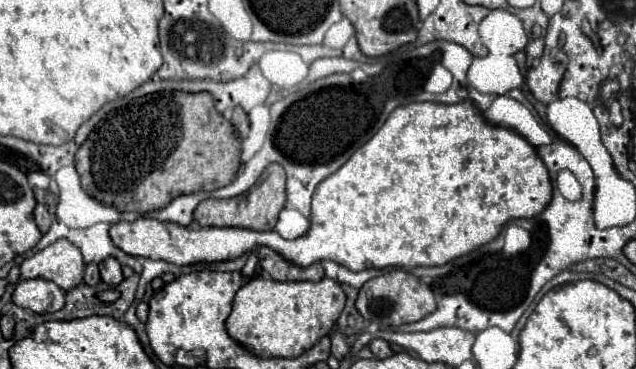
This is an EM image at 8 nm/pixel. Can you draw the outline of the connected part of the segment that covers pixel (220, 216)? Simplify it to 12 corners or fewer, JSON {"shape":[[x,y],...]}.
{"shape":[[273,163],[233,199],[205,199],[201,227],[271,231],[285,207],[285,171]]}

